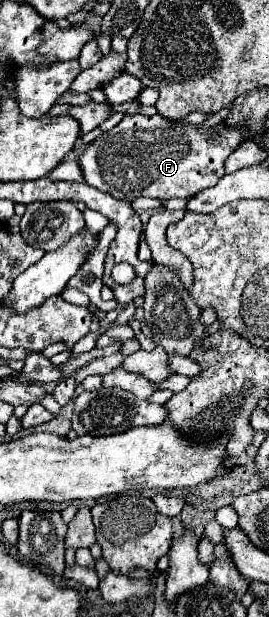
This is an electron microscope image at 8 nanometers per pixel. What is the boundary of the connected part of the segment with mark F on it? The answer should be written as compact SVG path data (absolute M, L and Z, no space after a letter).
M158 113L152 117L126 115L116 127L90 143L80 155L84 181L94 189L124 201L146 197L146 193L156 193L154 199L190 199L218 183L224 175L226 157L248 139L248 131L244 127L226 123L222 123L222 127L224 131L214 137L212 133L218 131L220 125L200 131L200 125L170 121Z

